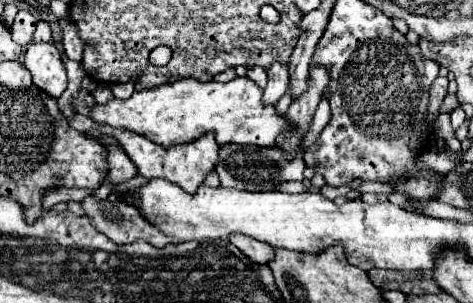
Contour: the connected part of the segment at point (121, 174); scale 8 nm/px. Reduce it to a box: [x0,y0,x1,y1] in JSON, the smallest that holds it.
[96,139,136,199]

